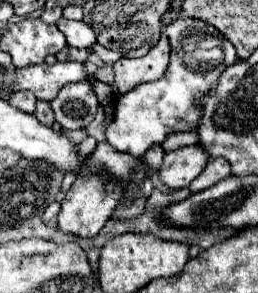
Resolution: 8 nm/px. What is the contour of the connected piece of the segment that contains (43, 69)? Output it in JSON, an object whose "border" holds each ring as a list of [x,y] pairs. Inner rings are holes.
{"border":[[[56,61],[52,65],[38,63],[18,69],[16,85],[22,89],[28,89],[36,95],[36,99],[52,101],[58,91],[66,83],[86,81],[88,75],[84,73],[84,63],[80,61]]]}

